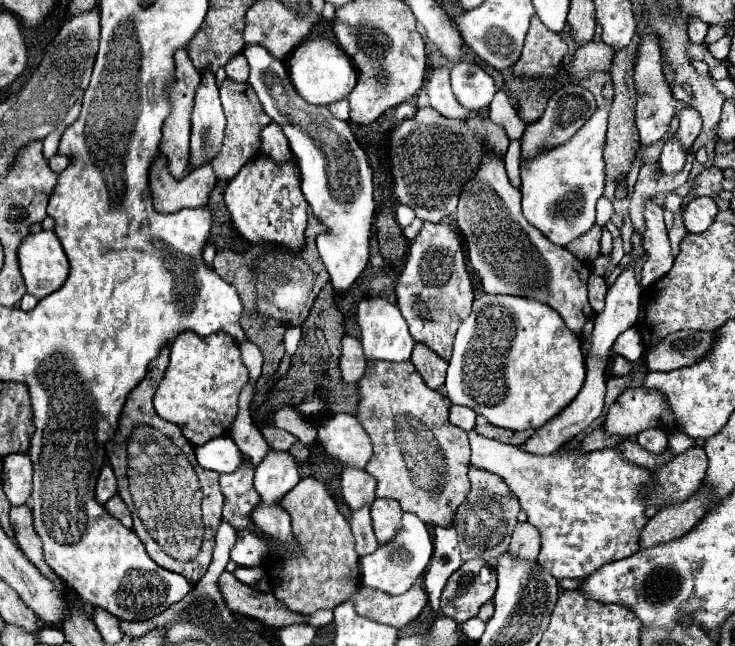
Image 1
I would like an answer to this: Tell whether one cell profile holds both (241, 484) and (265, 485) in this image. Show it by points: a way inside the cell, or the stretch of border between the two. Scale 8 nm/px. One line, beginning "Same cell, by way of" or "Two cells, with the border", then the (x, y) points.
Two cells, with the border (236, 529), (253, 529), (251, 513), (256, 509), (260, 501), (260, 495), (256, 492), (253, 483), (255, 469)

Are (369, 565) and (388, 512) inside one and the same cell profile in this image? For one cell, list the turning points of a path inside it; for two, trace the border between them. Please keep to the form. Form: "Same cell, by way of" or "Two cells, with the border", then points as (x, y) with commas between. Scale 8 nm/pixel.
Two cells, with the border (379, 545), (388, 543), (395, 536), (397, 536), (397, 533), (401, 529), (401, 515), (403, 514), (403, 511)

